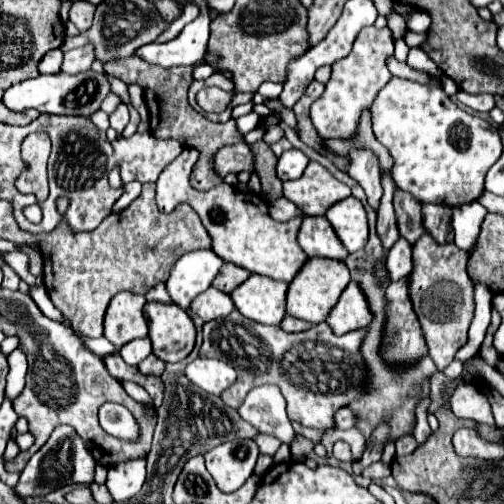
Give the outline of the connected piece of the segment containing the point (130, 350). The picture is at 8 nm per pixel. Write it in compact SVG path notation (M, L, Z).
M145 337L145 339L133 339L131 343L127 343L127 345L123 345L119 349L119 355L123 357L123 361L129 363L129 365L133 365L133 367L139 365L149 353L151 353L151 341L149 341L149 337Z

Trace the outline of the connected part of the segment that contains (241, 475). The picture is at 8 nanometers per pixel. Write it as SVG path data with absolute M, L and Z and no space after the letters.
M235 439L207 451L205 467L223 493L233 493L253 475L257 455L253 439Z

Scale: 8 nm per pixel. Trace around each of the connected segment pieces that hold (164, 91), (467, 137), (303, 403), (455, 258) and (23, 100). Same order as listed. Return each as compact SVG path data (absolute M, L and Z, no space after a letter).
M131 55L127 59L113 59L111 63L105 63L103 69L107 75L113 75L117 79L121 79L125 85L137 83L143 89L145 95L145 103L149 109L149 127L151 133L159 139L177 139L181 141L183 147L189 149L197 149L199 151L199 159L191 171L191 187L195 187L197 191L203 191L203 187L199 187L199 179L201 177L213 177L211 173L211 161L213 161L213 153L229 143L237 143L243 141L243 135L237 131L235 119L229 119L227 123L219 123L215 127L207 125L207 119L197 113L195 109L191 109L191 105L187 103L187 89L193 83L193 69L197 65L191 67L171 67L171 69L163 69L163 67L155 67L145 63L143 59Z
M391 77L391 81L379 91L371 105L371 125L377 141L385 145L395 159L393 181L399 189L411 193L421 203L443 203L449 207L465 205L481 197L485 191L485 175L489 167L501 157L503 145L497 129L477 115L469 115L459 109L441 87L421 85L417 81Z
M231 311L219 321L203 325L203 345L199 357L217 357L237 371L237 381L223 391L225 405L241 407L251 387L273 383L281 387L287 399L287 417L303 427L315 427L319 431L333 427L333 415L349 401L363 395L363 365L361 365L361 341L365 329L349 331L345 335L333 335L327 323L313 325L309 331L285 333L281 327L259 325L239 311Z
M421 235L413 245L413 271L409 275L409 297L415 315L421 323L429 357L437 369L443 371L455 357L455 353L467 343L467 331L473 319L473 283L467 275L467 251L455 247L455 243L437 243L431 235Z
M93 69L83 71L79 75L67 75L67 73L55 73L55 75L39 75L35 79L21 81L13 87L9 87L3 95L3 103L13 111L23 109L37 109L39 113L51 113L51 115L83 115L89 117L95 111L101 109L103 99L111 93L111 85L103 73L97 73Z

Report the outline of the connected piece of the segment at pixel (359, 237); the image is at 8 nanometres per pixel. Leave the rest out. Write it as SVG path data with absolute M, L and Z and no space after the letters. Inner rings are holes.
M347 197L345 201L331 205L325 217L329 219L331 227L335 229L337 237L341 239L349 253L355 253L365 247L369 229L361 201L357 201L355 197Z

